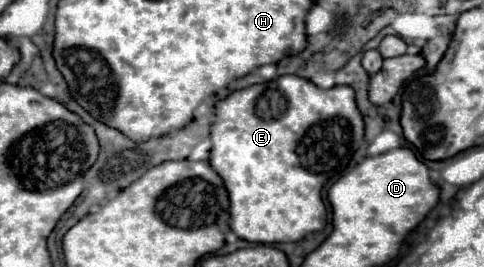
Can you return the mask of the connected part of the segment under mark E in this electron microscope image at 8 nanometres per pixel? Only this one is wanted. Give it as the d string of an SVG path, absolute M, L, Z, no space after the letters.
M280 76L276 80L232 92L228 98L218 102L210 138L210 166L222 174L222 180L230 190L232 232L242 240L258 244L298 242L310 232L324 230L326 206L322 202L322 188L330 176L340 174L340 170L348 166L354 152L364 144L364 118L356 106L356 94L350 86L322 90L306 78Z

